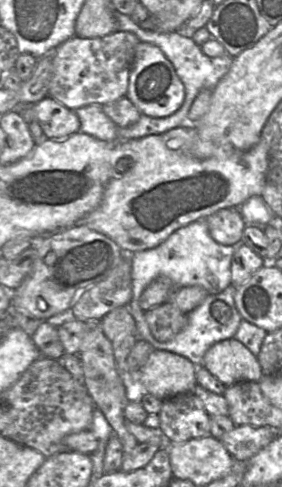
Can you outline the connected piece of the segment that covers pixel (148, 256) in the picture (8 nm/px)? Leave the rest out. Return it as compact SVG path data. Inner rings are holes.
M206 219L179 228L158 246L130 253L132 264L132 298L127 305L135 323L145 317L139 298L154 279L167 277L176 288L200 286L209 294L217 294L231 285L231 261L237 246L217 243L210 235Z

